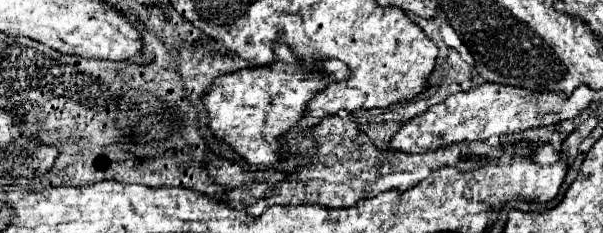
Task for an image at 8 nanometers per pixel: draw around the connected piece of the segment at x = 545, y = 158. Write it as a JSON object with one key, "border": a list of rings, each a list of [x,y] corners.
{"border":[[[538,144],[536,146],[536,162],[538,164],[552,164],[558,160],[558,152],[550,144]]]}

